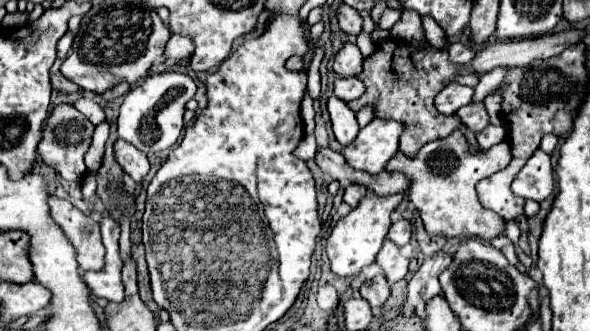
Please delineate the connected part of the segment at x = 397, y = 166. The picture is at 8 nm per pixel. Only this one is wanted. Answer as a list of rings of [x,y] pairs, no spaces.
[[[465,126],[455,130],[449,138],[425,144],[415,158],[407,158],[405,154],[399,152],[395,158],[389,160],[385,170],[401,172],[411,180],[411,186],[407,188],[405,194],[421,212],[421,220],[429,236],[445,238],[479,236],[483,240],[491,240],[495,236],[501,236],[505,220],[499,218],[499,214],[481,206],[481,202],[477,200],[475,186],[479,180],[503,170],[511,162],[511,150],[507,142],[499,142],[489,150],[473,154],[463,132]]]

